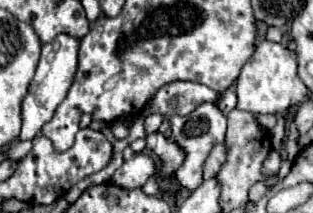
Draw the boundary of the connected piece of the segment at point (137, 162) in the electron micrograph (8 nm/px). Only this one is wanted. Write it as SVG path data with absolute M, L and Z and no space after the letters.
M134 154L134 158L126 160L110 178L114 186L120 188L140 188L154 174L154 160L144 154Z

